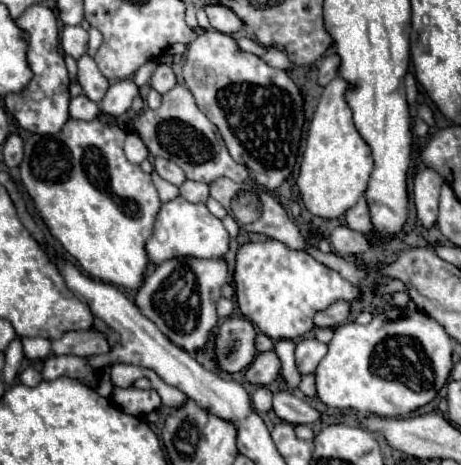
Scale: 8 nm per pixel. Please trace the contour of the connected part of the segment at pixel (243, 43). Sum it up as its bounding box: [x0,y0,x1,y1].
[237,37,265,55]

